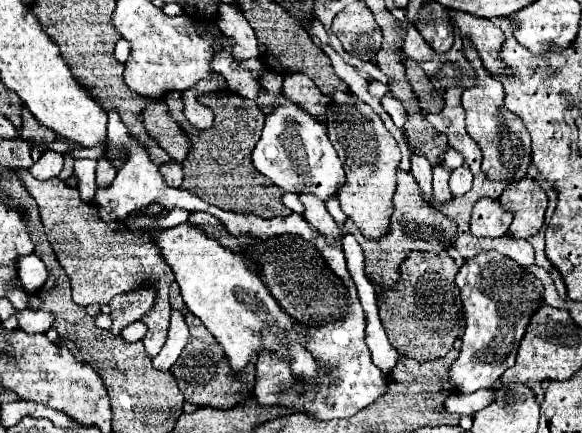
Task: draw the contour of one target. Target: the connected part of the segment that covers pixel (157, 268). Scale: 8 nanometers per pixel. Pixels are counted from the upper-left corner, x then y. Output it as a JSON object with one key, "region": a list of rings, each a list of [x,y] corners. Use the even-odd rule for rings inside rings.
{"region":[[[26,168],[16,170],[18,180],[24,184],[28,194],[36,200],[42,224],[46,228],[46,236],[54,248],[54,254],[72,280],[72,300],[80,306],[88,304],[108,304],[116,294],[134,290],[140,280],[152,282],[158,292],[156,308],[152,308],[152,314],[144,316],[142,322],[148,326],[148,332],[144,336],[144,348],[146,356],[152,358],[160,352],[160,348],[166,342],[168,326],[170,326],[170,304],[168,304],[168,288],[174,282],[174,274],[170,266],[166,264],[164,256],[160,254],[160,248],[156,242],[148,238],[148,234],[134,234],[126,222],[116,220],[102,220],[96,204],[86,204],[80,198],[78,188],[68,186],[60,178],[50,180],[36,180]]]}

